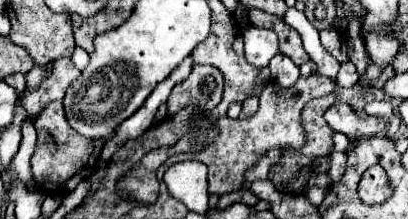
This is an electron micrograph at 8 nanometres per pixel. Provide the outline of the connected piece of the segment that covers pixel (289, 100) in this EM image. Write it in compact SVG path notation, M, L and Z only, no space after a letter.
M310 75L310 77L300 77L300 81L290 87L282 89L278 83L270 83L262 95L260 95L260 109L262 115L254 115L252 119L238 119L232 121L230 117L220 117L218 119L218 129L220 135L218 139L204 151L198 153L186 153L186 155L174 155L170 157L157 171L157 176L164 176L164 171L174 165L176 161L184 159L196 159L208 165L208 183L210 183L210 195L226 195L232 191L242 189L244 185L244 175L250 167L258 163L258 159L270 151L270 149L300 149L304 145L304 131L300 125L300 111L302 107L314 99L314 97L324 97L336 89L336 81L324 77L324 75Z

